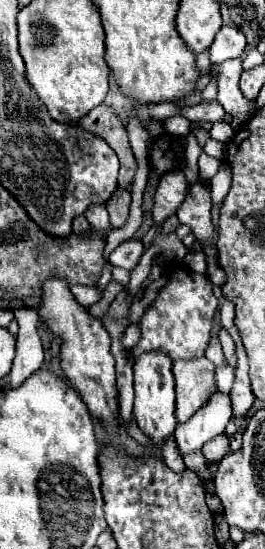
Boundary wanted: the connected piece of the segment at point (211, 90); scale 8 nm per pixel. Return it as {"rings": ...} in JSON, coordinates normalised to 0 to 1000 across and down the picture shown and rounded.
{"rings":[[[804,118],[804,122],[796,122],[796,148],[789,148],[789,155],[774,158],[774,166],[766,166],[766,184],[811,180],[811,177],[819,177],[819,122]]]}

